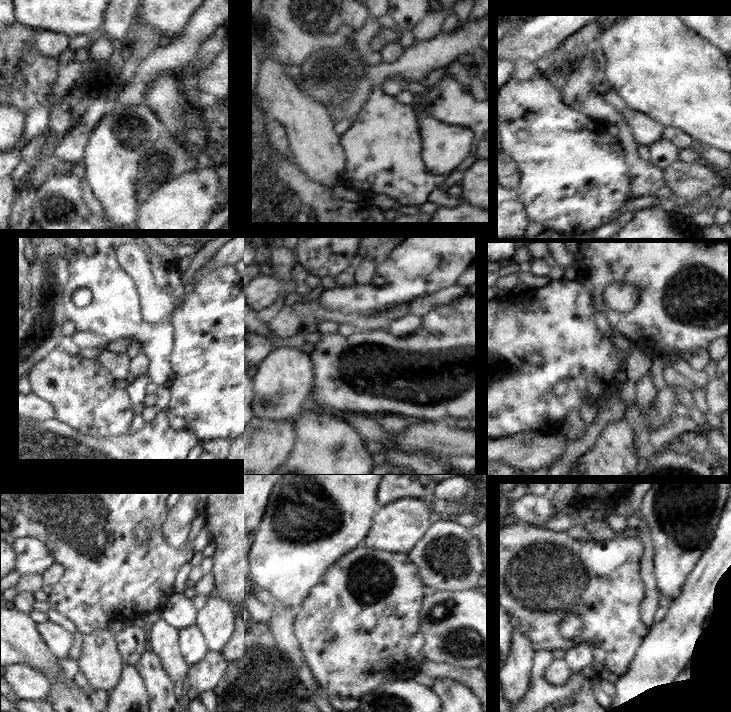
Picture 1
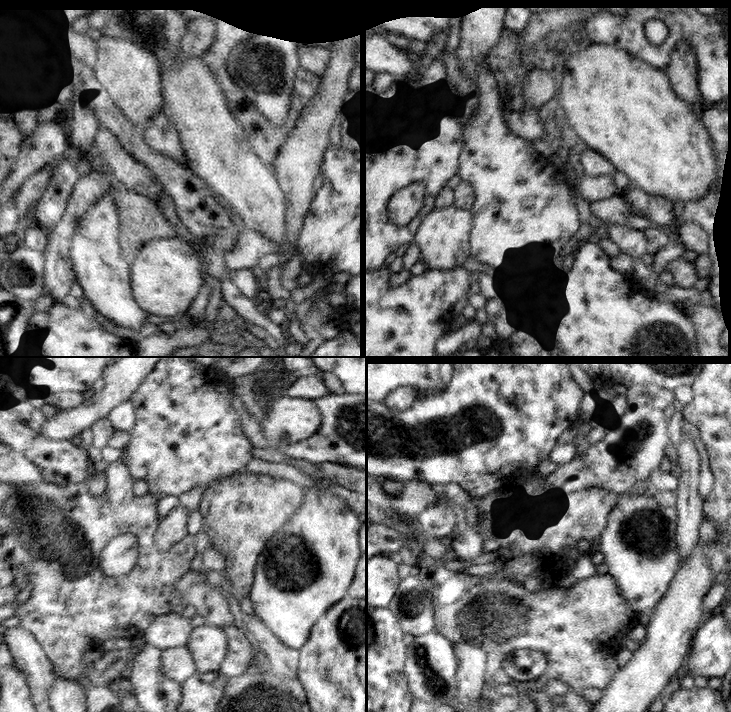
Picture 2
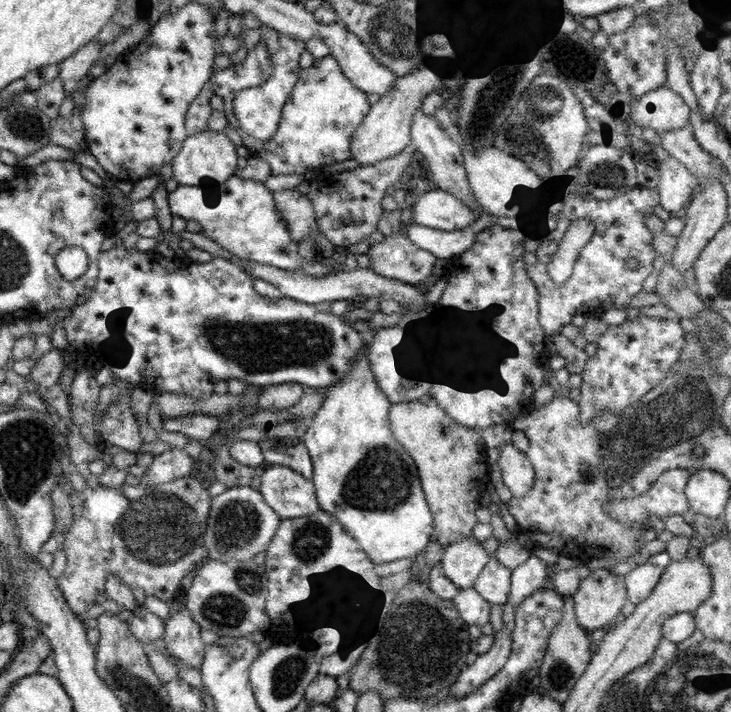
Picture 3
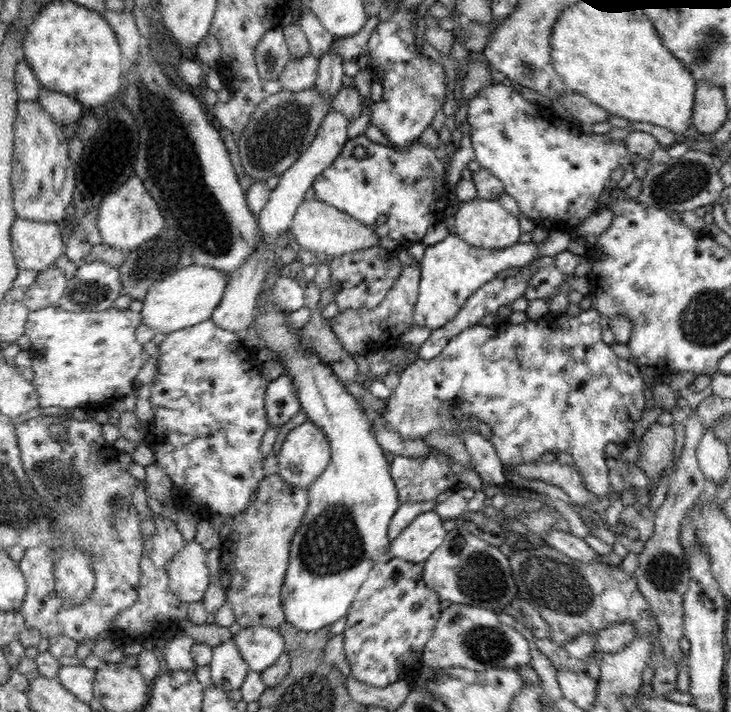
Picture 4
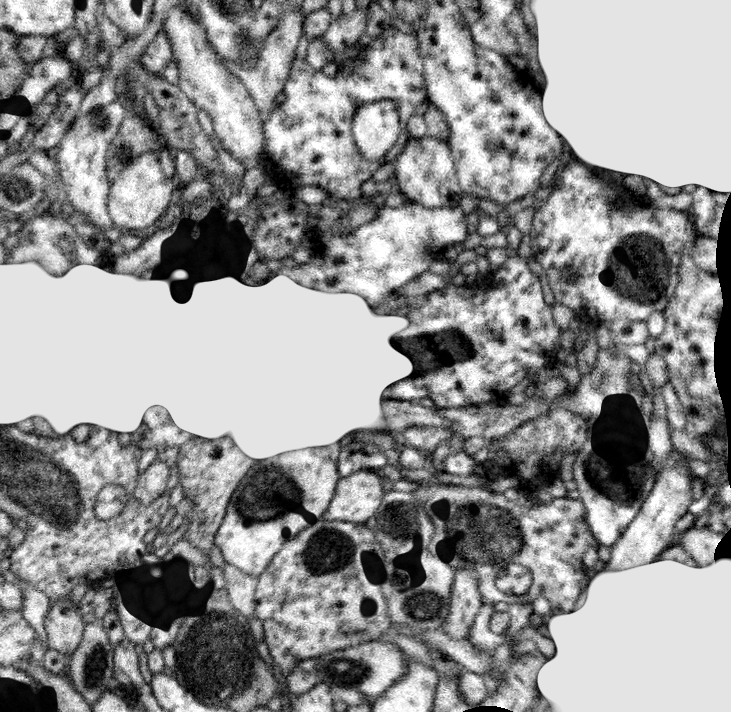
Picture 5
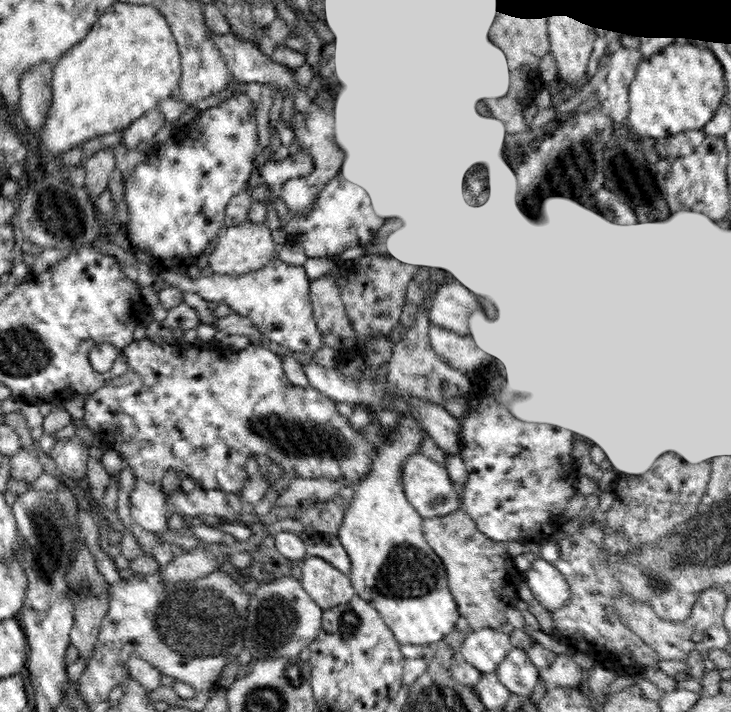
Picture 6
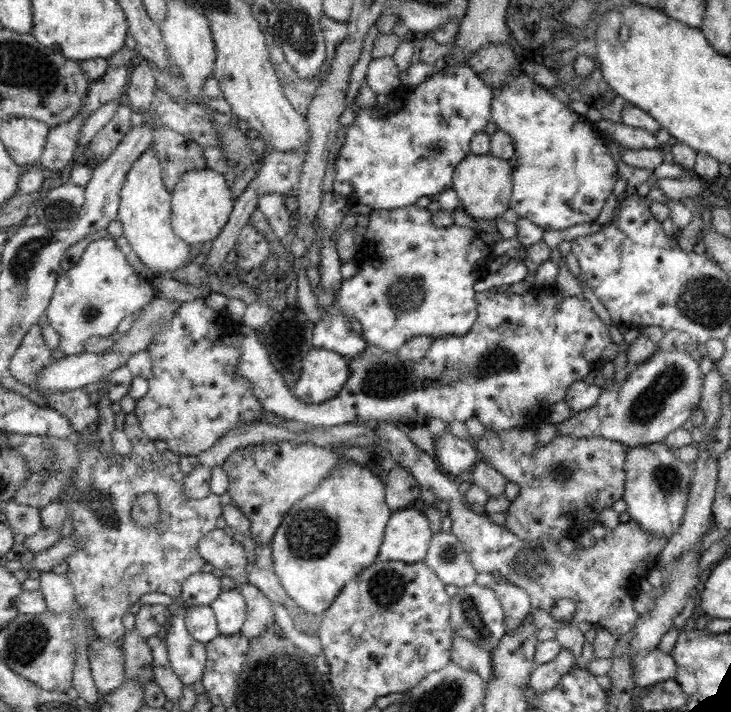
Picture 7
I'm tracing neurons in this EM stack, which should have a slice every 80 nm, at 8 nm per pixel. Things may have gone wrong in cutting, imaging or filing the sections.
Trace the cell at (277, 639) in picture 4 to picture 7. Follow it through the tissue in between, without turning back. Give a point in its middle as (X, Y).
(230, 607)

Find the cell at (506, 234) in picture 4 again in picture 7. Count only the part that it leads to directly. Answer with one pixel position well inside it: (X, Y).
(486, 183)

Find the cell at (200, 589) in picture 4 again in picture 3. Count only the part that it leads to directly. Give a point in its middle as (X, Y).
(515, 472)

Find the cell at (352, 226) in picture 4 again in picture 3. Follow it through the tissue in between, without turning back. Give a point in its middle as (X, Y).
(383, 132)

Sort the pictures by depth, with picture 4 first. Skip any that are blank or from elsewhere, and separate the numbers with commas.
4, 6, 3, 1, 5, 2, 7

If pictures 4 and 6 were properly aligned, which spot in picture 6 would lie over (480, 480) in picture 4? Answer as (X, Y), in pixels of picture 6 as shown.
(260, 516)

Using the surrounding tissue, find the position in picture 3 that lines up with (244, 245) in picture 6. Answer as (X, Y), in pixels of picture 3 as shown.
(206, 159)

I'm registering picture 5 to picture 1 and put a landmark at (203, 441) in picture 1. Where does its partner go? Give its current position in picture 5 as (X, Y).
(150, 453)

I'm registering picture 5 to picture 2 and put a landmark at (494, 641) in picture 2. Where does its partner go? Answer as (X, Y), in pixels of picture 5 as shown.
(488, 557)

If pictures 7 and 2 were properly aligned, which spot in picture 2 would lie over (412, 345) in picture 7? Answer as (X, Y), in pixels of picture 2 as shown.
(394, 403)

